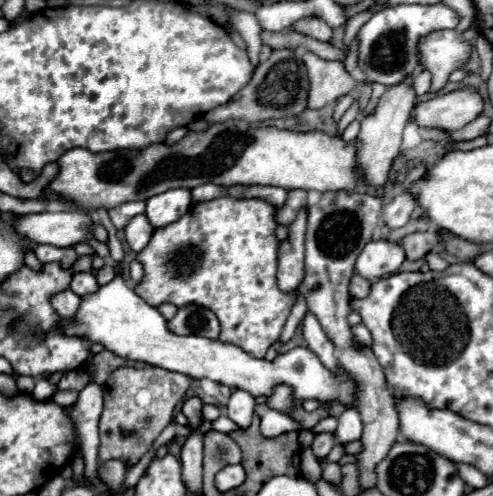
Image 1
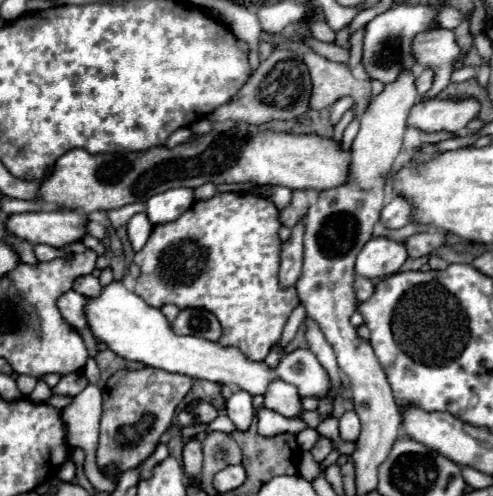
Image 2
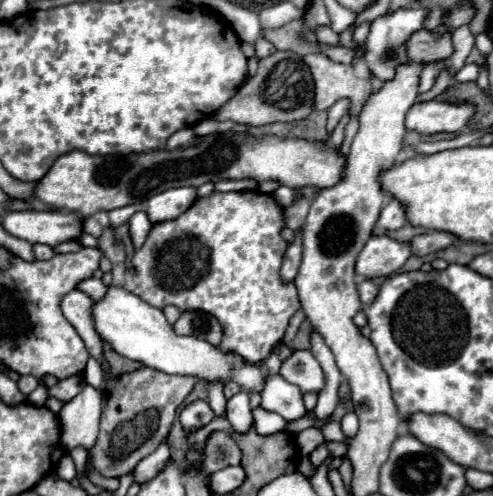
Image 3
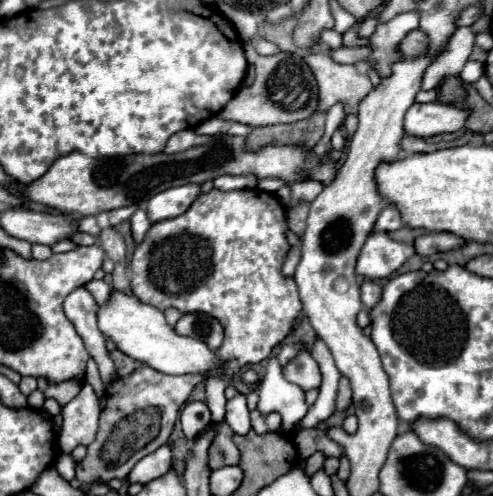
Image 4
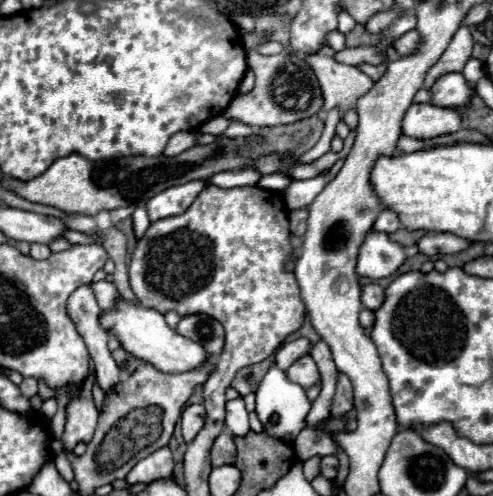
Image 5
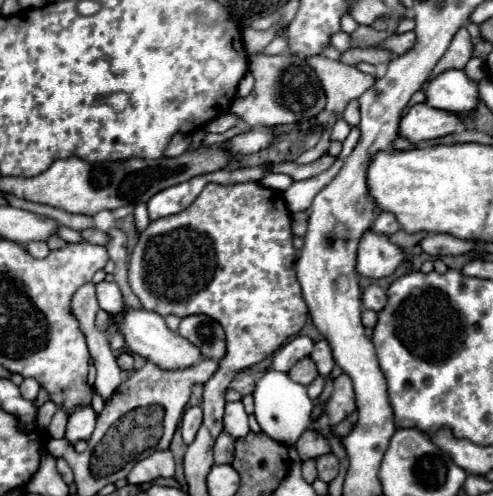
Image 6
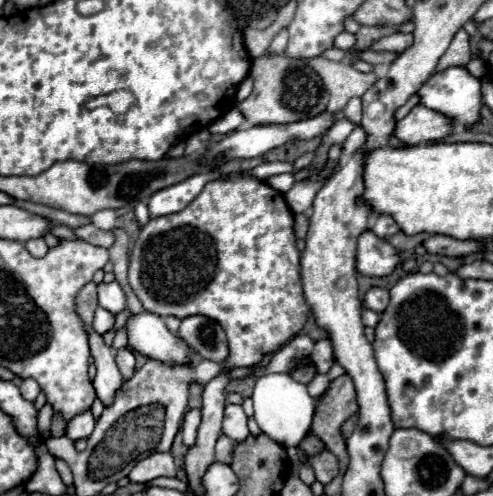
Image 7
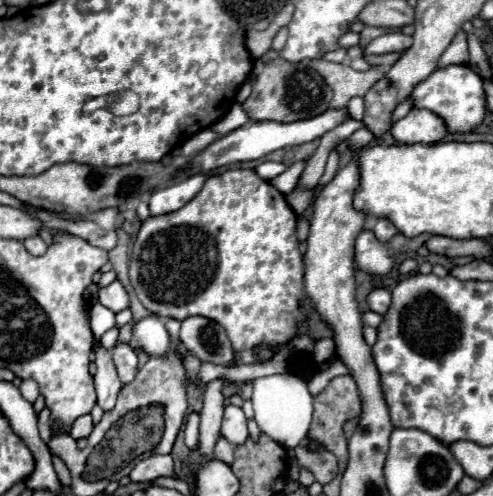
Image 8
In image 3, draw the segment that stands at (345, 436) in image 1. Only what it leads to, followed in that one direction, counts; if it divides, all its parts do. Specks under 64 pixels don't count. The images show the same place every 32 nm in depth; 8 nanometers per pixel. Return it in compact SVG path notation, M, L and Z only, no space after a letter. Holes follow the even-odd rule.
M352 412L342 418L342 430L346 436L354 436L358 432L358 418Z

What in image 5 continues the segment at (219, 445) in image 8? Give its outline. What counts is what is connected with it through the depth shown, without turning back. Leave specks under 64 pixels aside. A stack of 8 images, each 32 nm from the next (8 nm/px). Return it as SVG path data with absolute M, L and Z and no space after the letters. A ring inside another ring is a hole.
M222 430L220 436L214 440L214 446L212 446L210 454L212 454L212 466L234 464L234 458L236 458L234 436L228 430Z

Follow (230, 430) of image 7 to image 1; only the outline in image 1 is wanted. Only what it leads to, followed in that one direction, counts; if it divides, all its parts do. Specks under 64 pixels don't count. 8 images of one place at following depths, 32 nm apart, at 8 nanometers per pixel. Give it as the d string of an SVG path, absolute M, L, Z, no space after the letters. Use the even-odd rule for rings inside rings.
M236 390L228 400L226 414L232 422L238 424L238 428L246 430L252 422L252 416L254 416L254 396L244 390Z

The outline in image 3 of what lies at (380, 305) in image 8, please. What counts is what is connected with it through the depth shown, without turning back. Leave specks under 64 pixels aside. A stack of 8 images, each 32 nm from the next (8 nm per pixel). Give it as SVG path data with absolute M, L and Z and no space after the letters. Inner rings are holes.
M362 280L360 284L358 284L358 292L360 292L360 300L362 300L362 304L372 304L374 302L374 298L378 296L378 284L374 284L374 282L370 282L370 280Z

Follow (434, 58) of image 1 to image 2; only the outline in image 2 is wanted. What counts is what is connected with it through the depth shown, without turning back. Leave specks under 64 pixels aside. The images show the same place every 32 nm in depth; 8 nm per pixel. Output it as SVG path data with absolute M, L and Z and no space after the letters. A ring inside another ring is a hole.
M426 30L416 34L412 42L412 56L420 66L430 66L436 72L436 82L424 94L424 98L436 98L448 84L454 70L454 60L460 56L460 48L452 30Z

